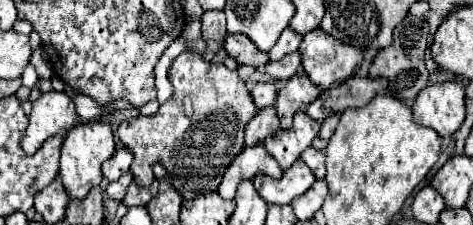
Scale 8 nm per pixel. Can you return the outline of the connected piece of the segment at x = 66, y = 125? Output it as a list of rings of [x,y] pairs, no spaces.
[[[42,93],[42,97],[32,103],[32,115],[22,139],[22,149],[28,155],[34,155],[48,137],[64,137],[78,123],[80,117],[66,93]]]

